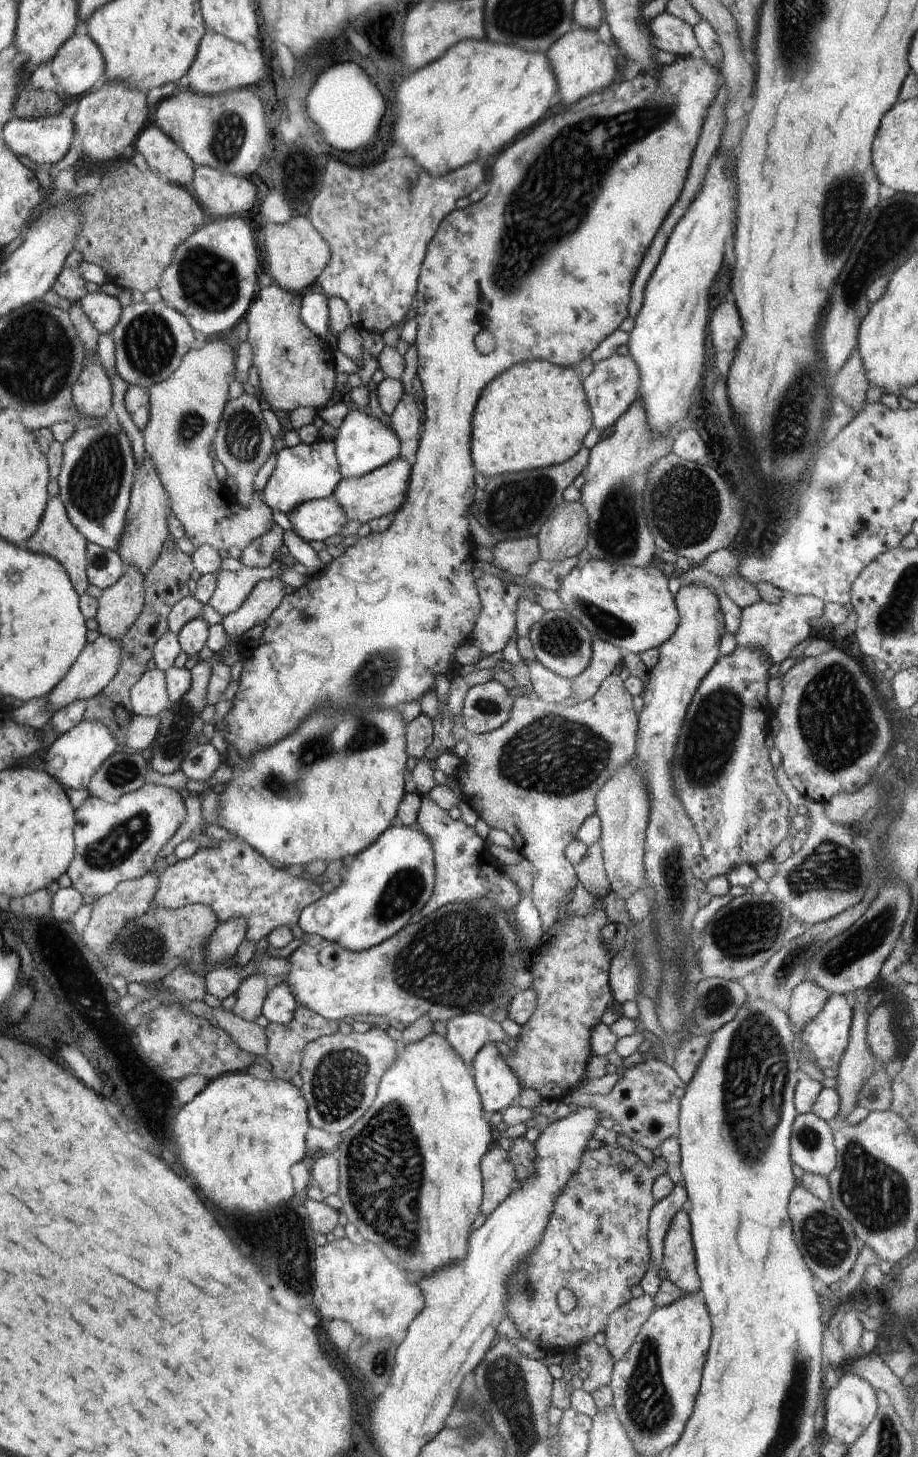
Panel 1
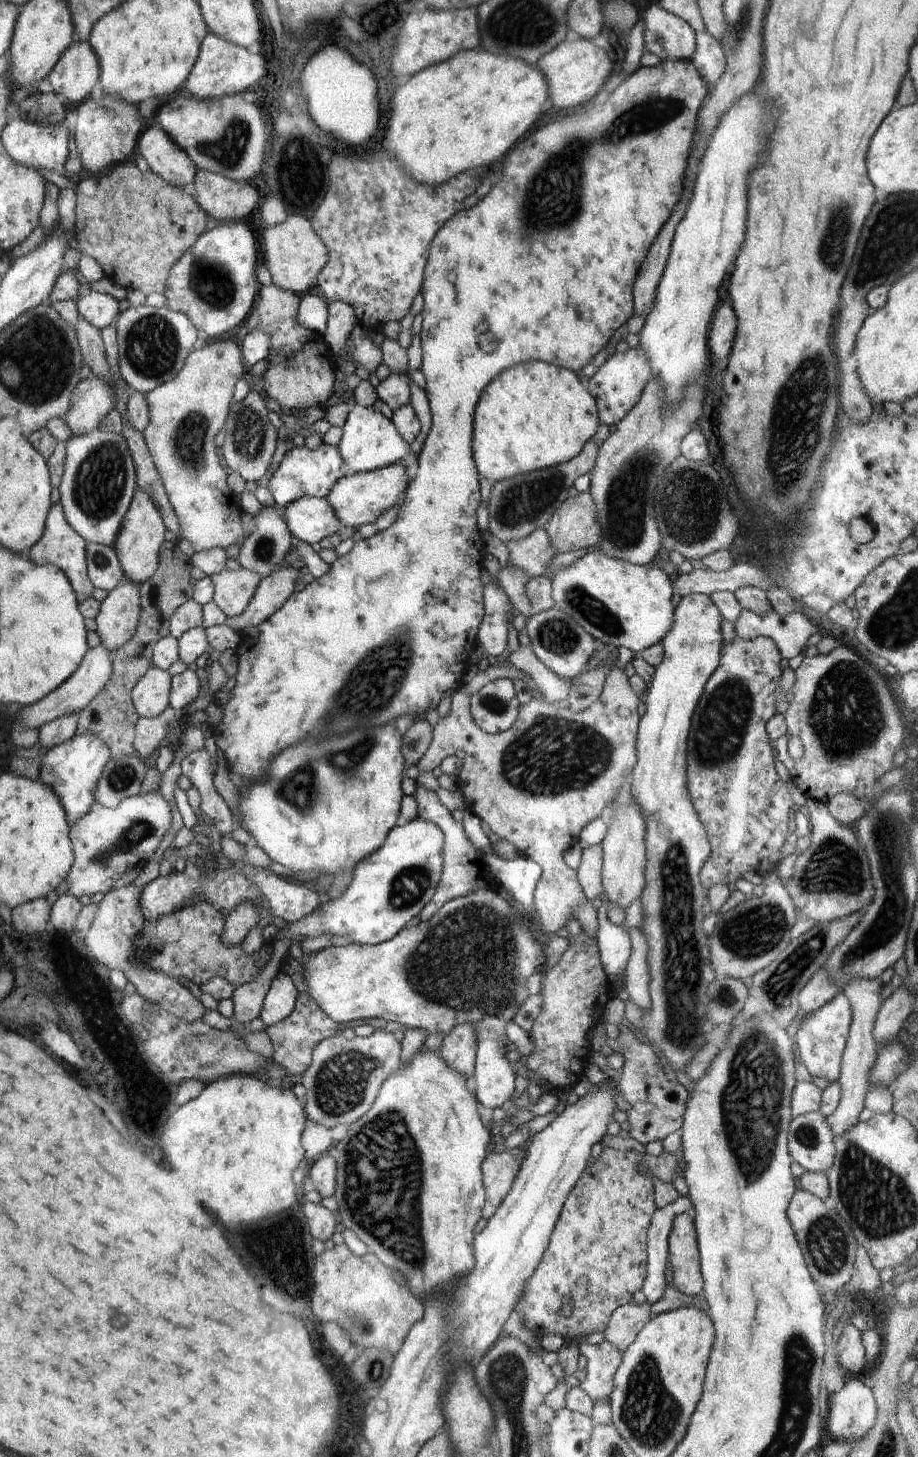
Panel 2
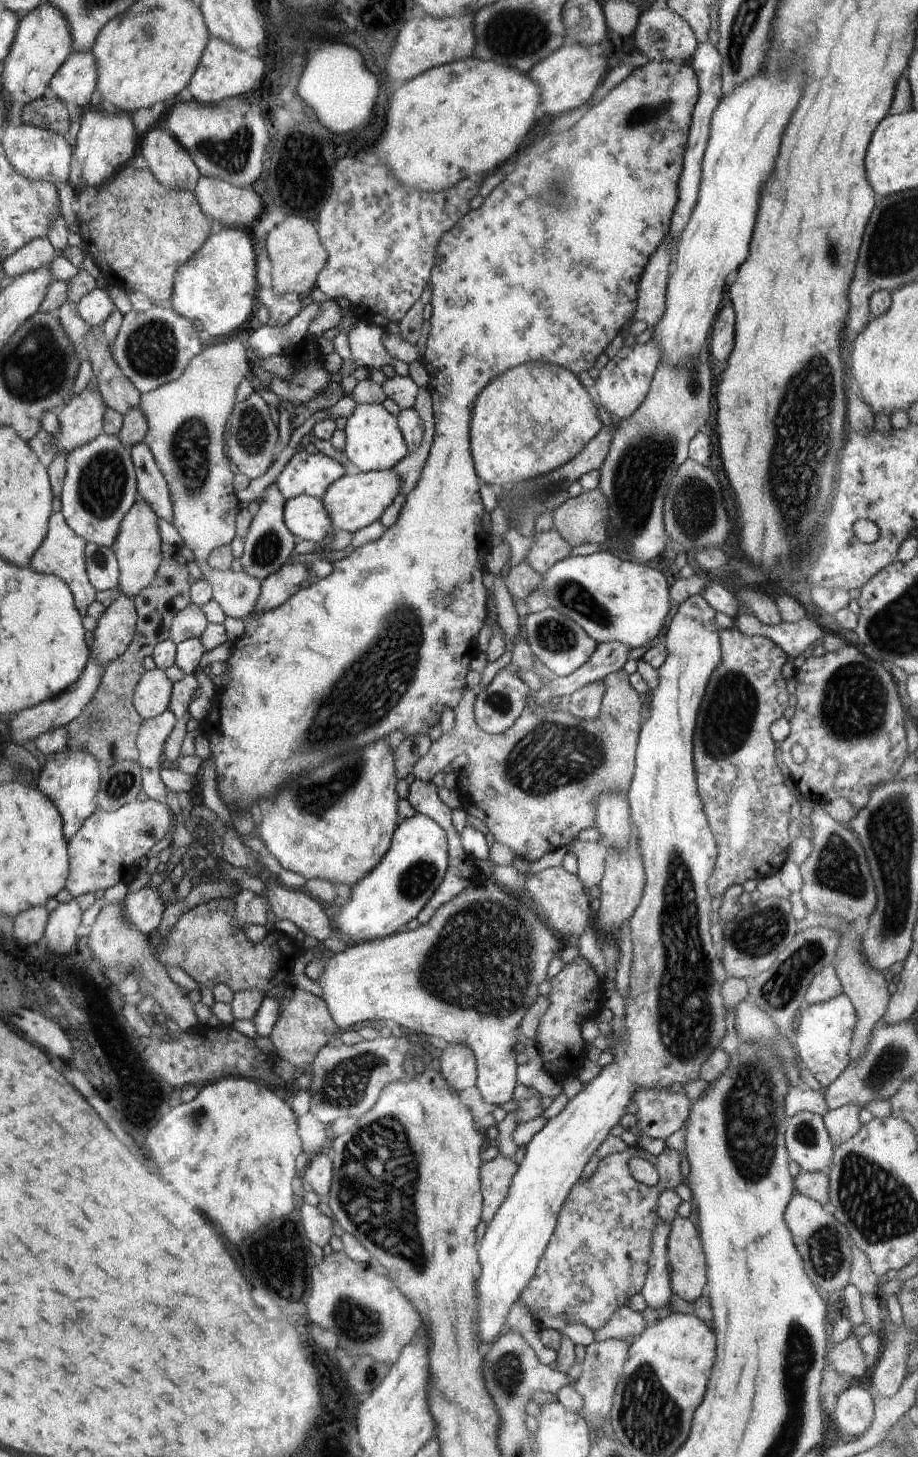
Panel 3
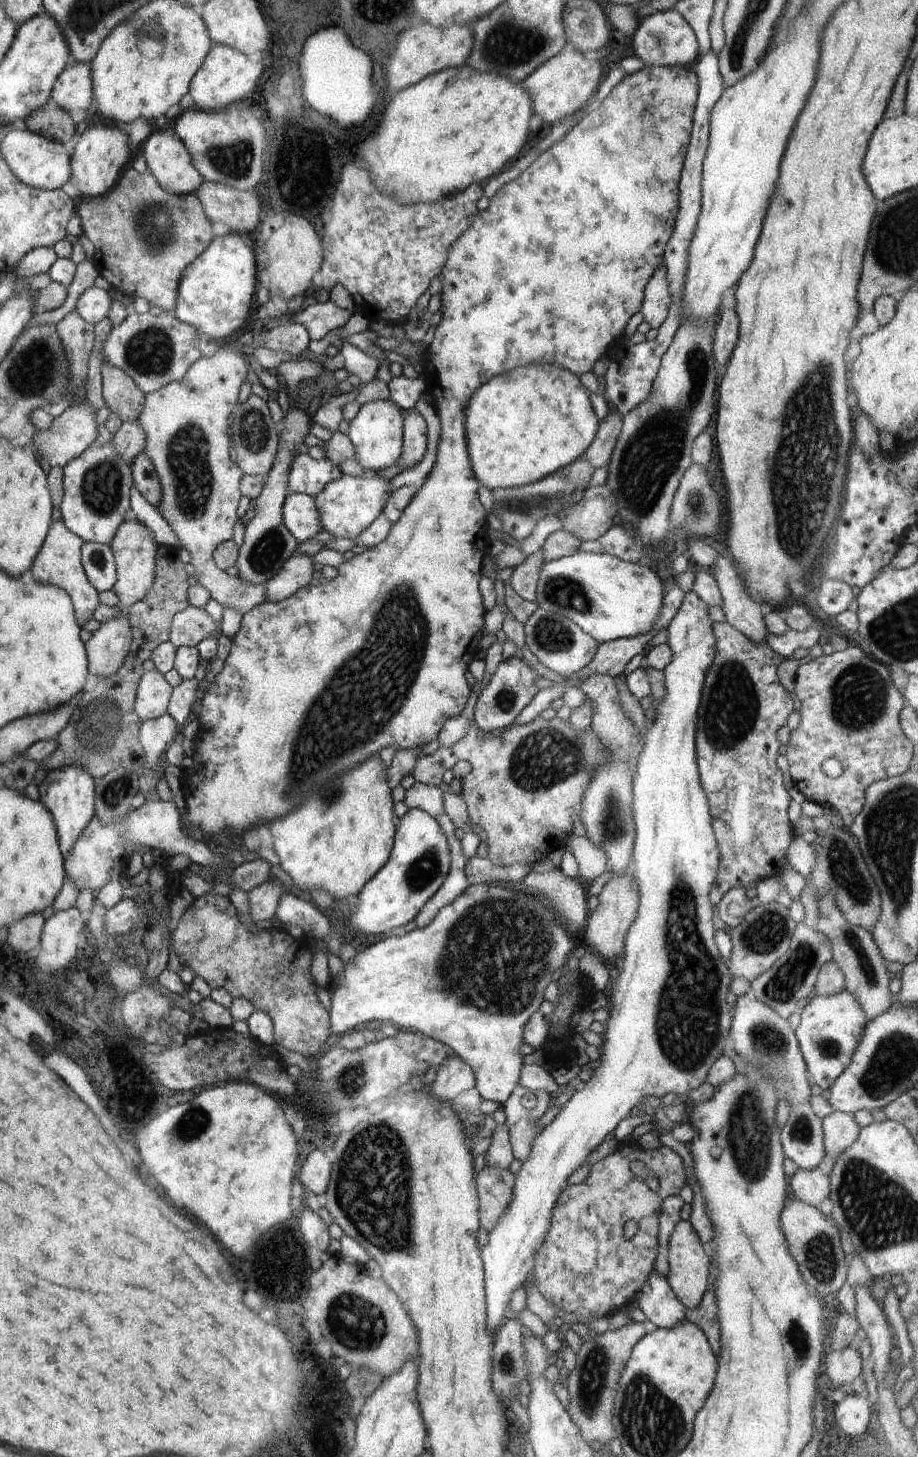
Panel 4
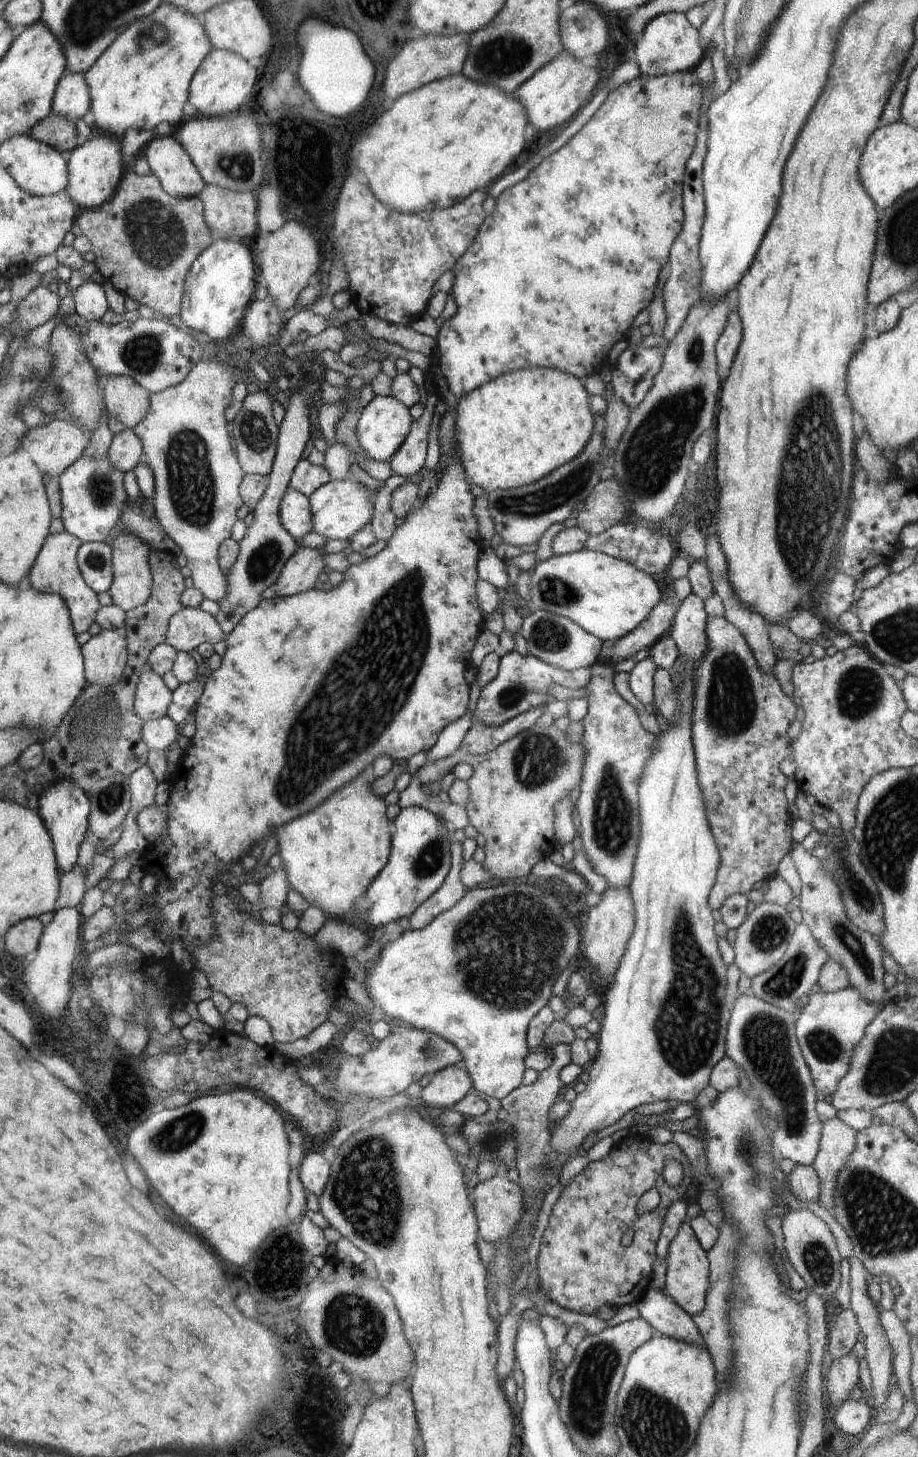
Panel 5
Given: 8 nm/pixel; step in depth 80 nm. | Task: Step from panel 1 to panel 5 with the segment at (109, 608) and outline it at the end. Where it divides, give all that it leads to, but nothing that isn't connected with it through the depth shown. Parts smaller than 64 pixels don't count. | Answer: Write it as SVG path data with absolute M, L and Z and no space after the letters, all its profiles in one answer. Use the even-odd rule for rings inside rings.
M120 628L102 629L82 646L82 657L84 658L86 681L88 681L88 684L114 686L118 682L124 668L128 665L127 638L122 638L123 632L120 631Z

